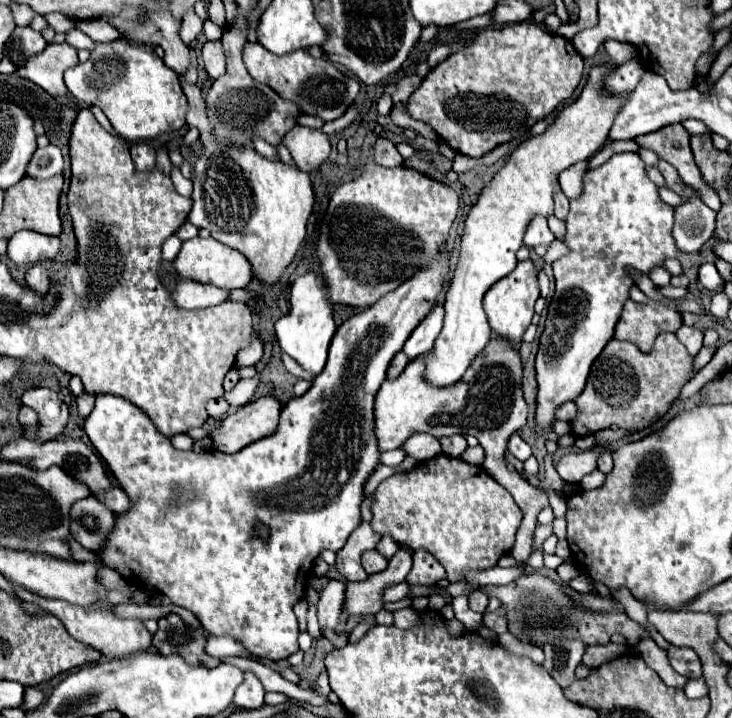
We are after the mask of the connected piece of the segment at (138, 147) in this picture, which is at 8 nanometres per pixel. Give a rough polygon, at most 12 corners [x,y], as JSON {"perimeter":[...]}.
{"perimeter":[[133,143],[131,157],[137,169],[155,167],[151,143]]}

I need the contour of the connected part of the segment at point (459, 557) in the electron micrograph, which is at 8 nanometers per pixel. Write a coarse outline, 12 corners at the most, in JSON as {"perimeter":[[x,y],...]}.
{"perimeter":[[447,455],[379,483],[371,525],[449,583],[507,555],[523,511]]}

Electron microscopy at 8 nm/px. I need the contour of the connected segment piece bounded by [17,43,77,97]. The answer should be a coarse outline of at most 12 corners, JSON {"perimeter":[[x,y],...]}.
{"perimeter":[[47,45],[19,67],[17,75],[65,95],[63,73],[77,65],[77,49]]}

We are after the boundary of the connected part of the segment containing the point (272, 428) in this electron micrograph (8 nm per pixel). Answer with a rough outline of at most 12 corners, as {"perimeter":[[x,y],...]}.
{"perimeter":[[255,399],[229,413],[213,443],[237,453],[277,431],[281,403]]}

